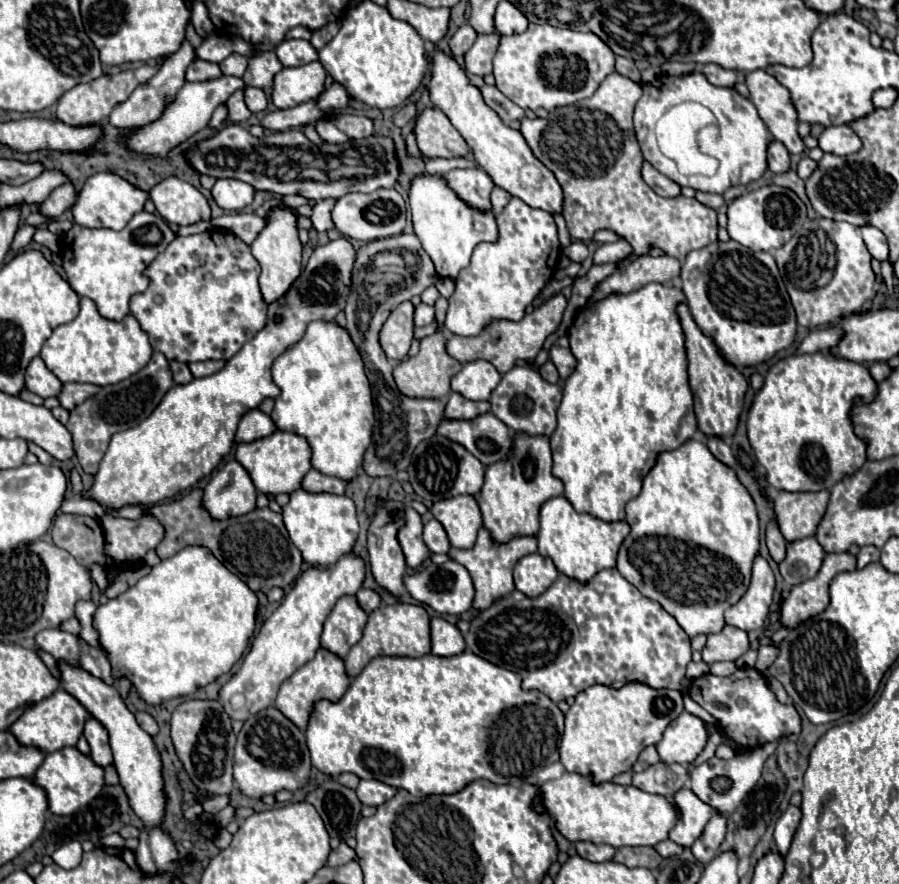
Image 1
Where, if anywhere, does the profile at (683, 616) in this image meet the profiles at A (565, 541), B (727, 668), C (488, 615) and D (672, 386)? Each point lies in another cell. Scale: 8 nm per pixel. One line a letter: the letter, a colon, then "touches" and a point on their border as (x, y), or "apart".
A: touches (623, 540)
B: apart
C: touches (654, 600)
D: touches (651, 469)

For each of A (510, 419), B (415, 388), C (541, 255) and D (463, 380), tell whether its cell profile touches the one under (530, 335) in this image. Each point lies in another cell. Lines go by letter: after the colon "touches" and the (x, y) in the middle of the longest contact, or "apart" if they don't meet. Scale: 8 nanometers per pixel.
A: touches (508, 371)
B: touches (449, 354)
C: touches (485, 327)
D: touches (487, 361)

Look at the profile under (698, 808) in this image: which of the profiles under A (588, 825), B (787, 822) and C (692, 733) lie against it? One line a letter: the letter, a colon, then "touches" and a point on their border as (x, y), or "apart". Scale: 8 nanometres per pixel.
A: touches (677, 815)
B: apart
C: apart

